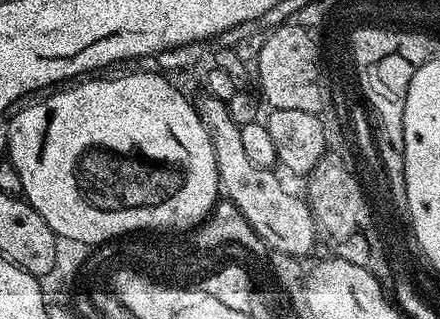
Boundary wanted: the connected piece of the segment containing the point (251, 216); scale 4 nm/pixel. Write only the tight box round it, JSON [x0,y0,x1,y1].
[196,92,316,256]

